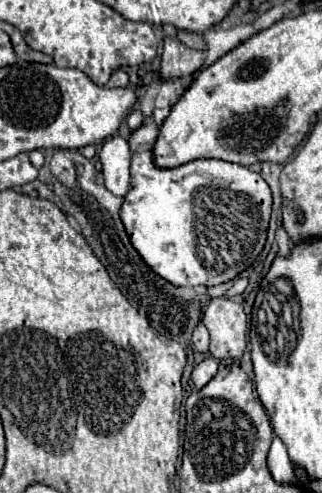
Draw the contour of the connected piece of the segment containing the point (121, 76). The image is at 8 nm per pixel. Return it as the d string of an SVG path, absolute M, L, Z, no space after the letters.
M116 70L106 82L106 88L124 88L126 84L128 84L128 74L124 70Z

